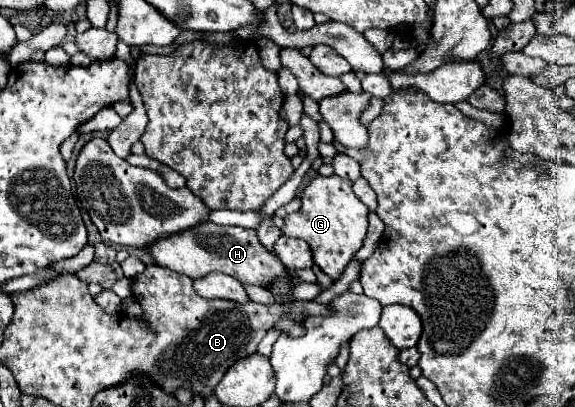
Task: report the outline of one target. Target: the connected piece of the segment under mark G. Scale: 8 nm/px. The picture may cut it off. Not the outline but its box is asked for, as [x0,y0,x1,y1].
[282,175,368,281]

